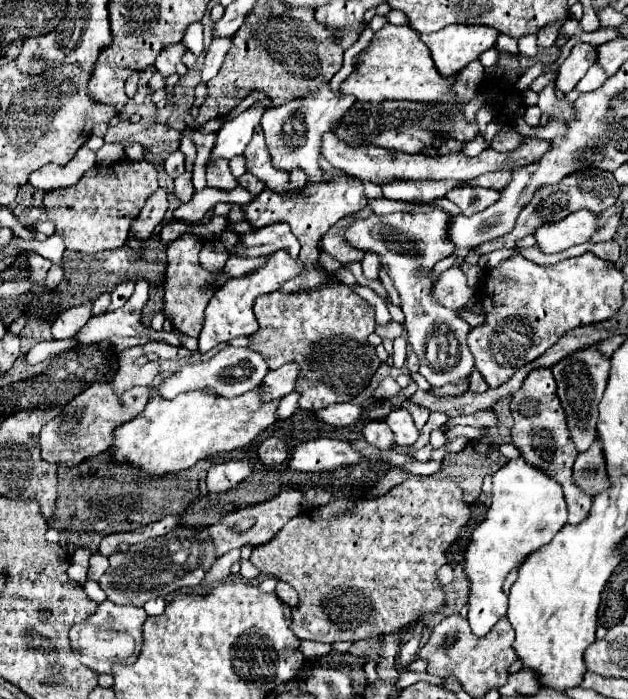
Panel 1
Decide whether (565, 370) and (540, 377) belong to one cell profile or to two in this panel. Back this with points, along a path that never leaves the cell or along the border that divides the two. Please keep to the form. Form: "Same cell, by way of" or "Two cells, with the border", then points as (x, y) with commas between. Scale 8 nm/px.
Two cells, with the border (551, 369), (555, 377), (557, 394), (562, 409), (564, 409), (566, 414), (570, 437), (573, 438), (574, 445), (578, 450)

